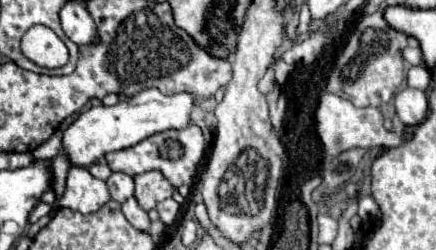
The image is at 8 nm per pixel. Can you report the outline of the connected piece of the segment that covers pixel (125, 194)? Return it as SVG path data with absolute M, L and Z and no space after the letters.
M113 172L107 180L107 186L109 186L109 192L111 192L111 198L117 200L117 202L125 202L131 194L133 194L133 178L129 174L123 174L123 172Z

